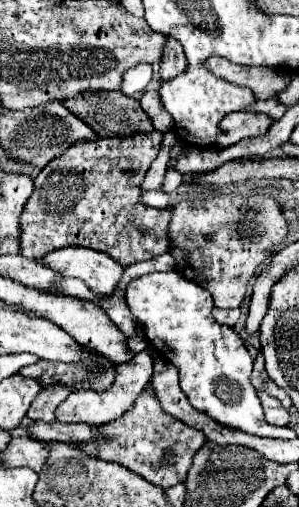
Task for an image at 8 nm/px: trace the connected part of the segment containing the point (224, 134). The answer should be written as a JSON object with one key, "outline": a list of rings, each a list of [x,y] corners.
{"outline":[[[243,111],[229,113],[227,117],[223,117],[223,121],[219,121],[219,137],[215,139],[215,145],[229,147],[245,137],[265,135],[267,129],[271,127],[271,123],[273,121],[263,113],[259,113],[259,115],[243,113]]]}

